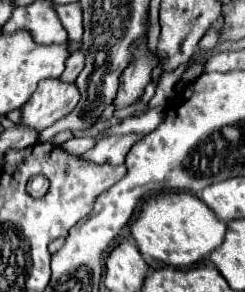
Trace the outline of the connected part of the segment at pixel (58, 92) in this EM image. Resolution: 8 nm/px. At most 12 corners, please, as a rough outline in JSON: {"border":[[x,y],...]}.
{"border":[[43,79],[23,125],[45,129],[79,103],[75,83]]}

